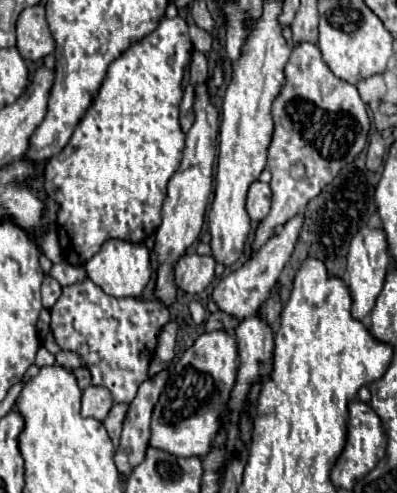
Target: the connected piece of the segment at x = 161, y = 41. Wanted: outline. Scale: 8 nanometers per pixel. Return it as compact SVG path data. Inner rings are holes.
M165 17L151 35L147 35L139 43L131 45L119 59L115 59L109 65L109 71L107 71L107 77L103 81L101 89L99 89L99 95L95 97L93 105L87 109L85 117L77 125L71 141L67 143L67 147L59 155L51 157L45 163L45 191L47 191L47 197L57 201L59 207L61 207L59 209L59 217L57 217L59 245L63 249L63 257L65 257L67 263L71 263L71 265L85 265L101 249L101 245L107 239L115 239L117 237L117 239L141 243L149 235L153 235L157 231L157 227L161 223L161 207L163 207L163 201L167 197L167 183L169 183L171 175L179 169L179 163L181 163L181 157L183 157L183 147L185 147L185 135L183 135L183 131L179 127L179 105L181 105L181 97L183 97L183 79L185 79L187 67L191 63L191 51L193 51L193 45L191 45L191 39L189 39L189 33L187 33L185 19L181 19L181 17L167 19Z

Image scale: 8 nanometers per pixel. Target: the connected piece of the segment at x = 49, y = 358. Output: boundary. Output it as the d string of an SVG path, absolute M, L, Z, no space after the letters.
M41 346L37 352L35 365L38 367L55 365L55 356L50 353L44 346Z

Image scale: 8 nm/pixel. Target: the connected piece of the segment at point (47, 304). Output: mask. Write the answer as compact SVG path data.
M43 281L41 293L43 293L43 307L51 309L61 295L61 287L53 287L53 281Z

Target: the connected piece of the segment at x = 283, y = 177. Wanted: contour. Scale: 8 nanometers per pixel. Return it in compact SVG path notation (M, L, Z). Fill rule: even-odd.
M309 41L291 47L291 57L285 65L285 85L273 101L271 117L275 129L267 153L267 169L273 175L273 203L269 215L257 227L253 249L259 249L273 235L275 225L287 223L305 211L307 203L365 149L371 129L367 107L357 87L335 77L323 63L317 45Z

